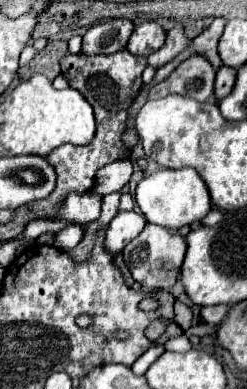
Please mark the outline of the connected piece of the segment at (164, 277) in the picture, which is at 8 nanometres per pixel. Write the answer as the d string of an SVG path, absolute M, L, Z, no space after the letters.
M146 224L144 230L140 232L138 238L134 238L126 248L124 248L124 262L132 274L132 278L142 284L144 288L152 290L168 290L180 272L182 266L182 256L186 252L186 240L168 228Z

